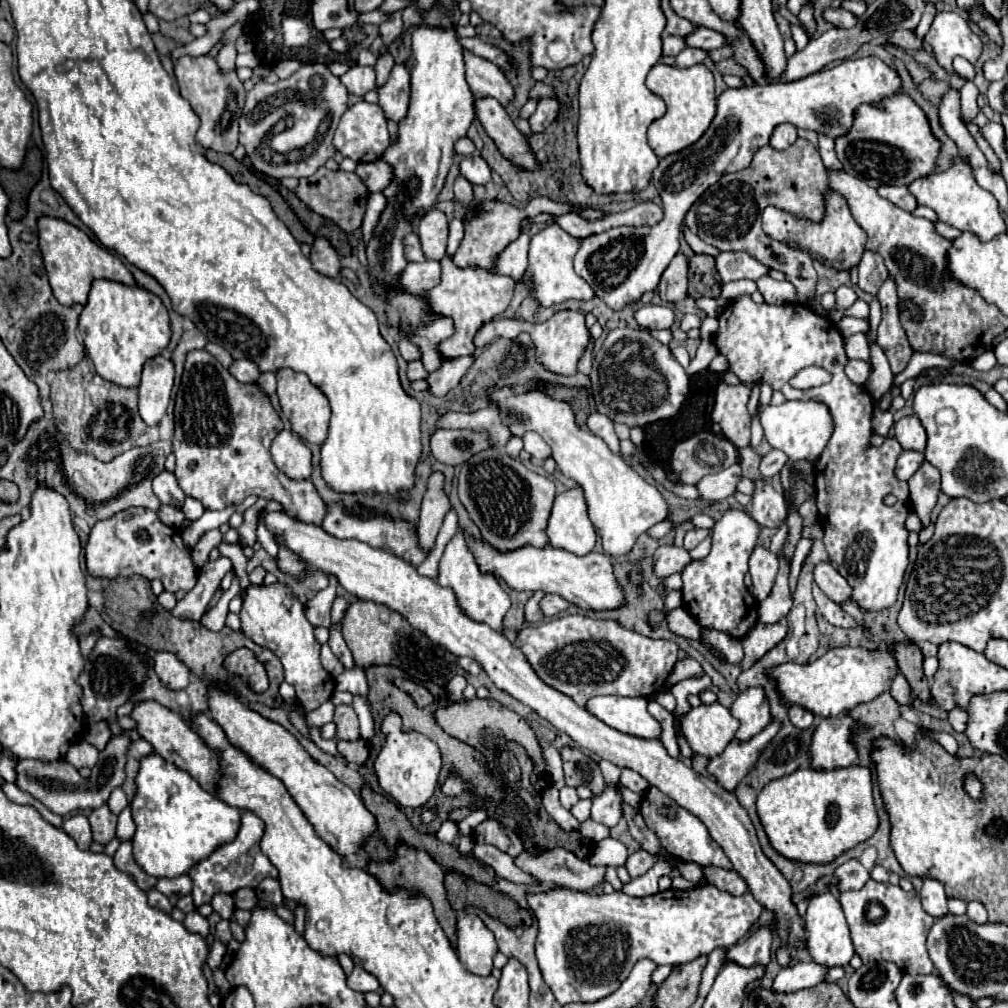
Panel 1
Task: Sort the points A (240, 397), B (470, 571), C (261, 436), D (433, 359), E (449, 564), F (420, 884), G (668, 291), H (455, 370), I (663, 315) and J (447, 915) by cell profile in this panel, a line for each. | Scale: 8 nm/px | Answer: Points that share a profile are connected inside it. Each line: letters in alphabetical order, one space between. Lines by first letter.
A C
B E
D
F J
G
H
I

